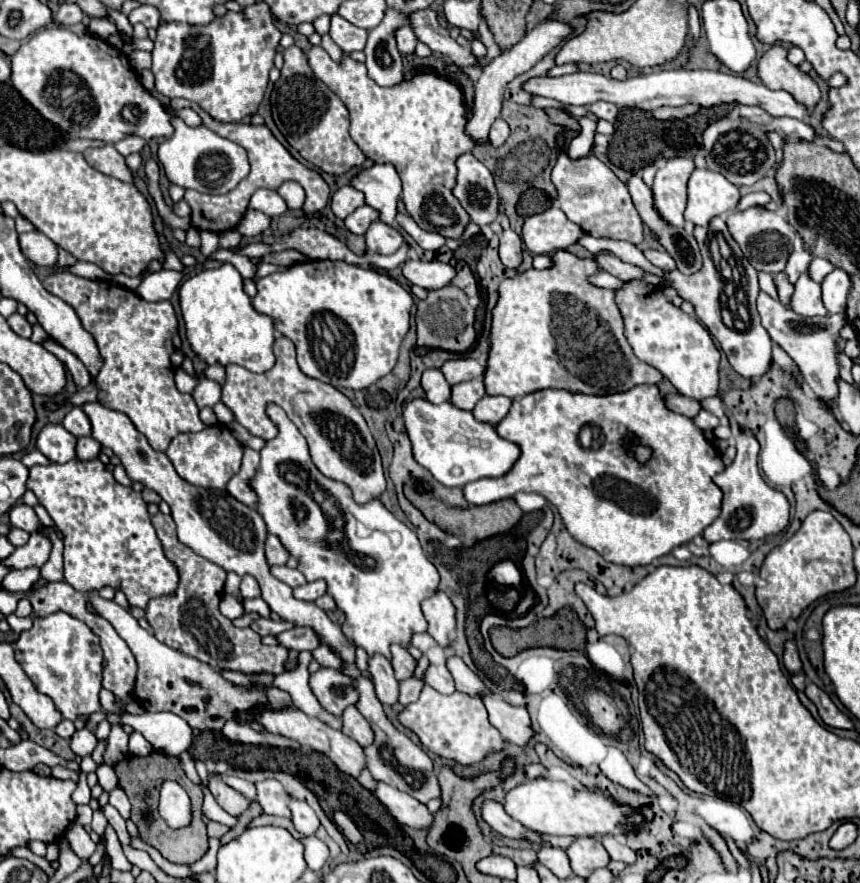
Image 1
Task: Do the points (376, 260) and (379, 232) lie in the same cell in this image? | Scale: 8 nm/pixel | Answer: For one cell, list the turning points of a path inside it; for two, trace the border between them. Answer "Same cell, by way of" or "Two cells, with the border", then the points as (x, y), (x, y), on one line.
Two cells, with the border (369, 254), (394, 254), (404, 244), (404, 242)

